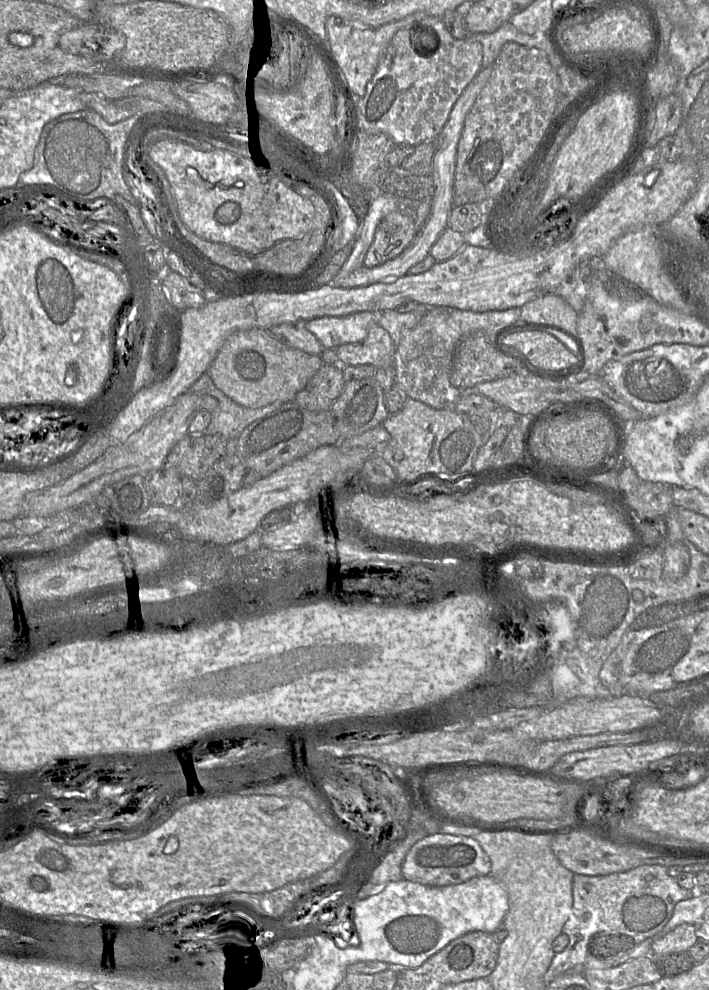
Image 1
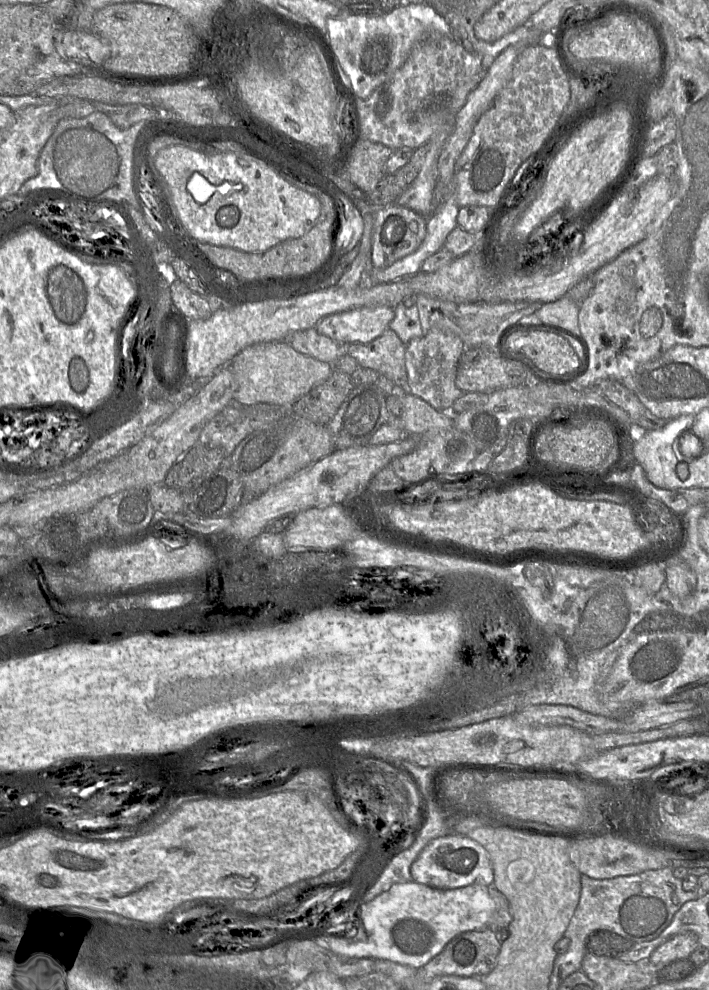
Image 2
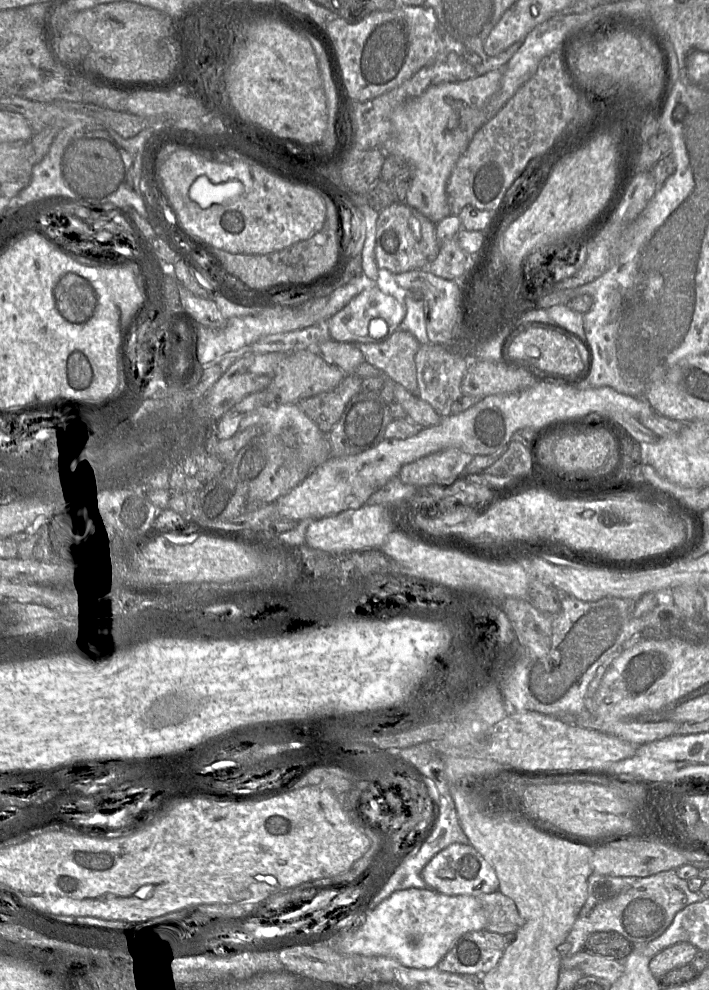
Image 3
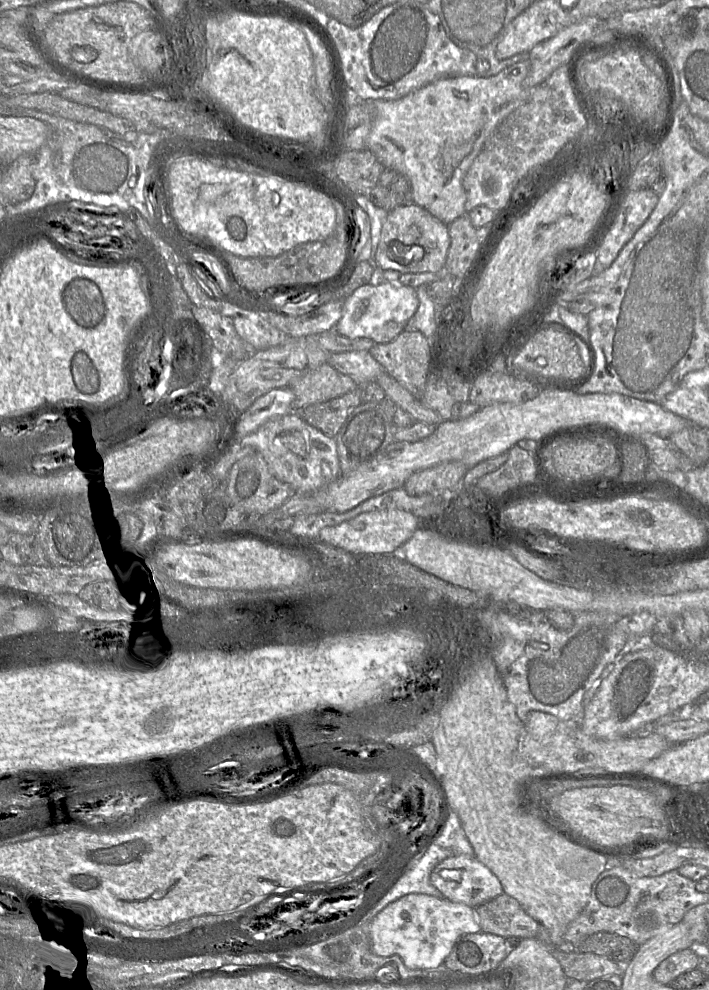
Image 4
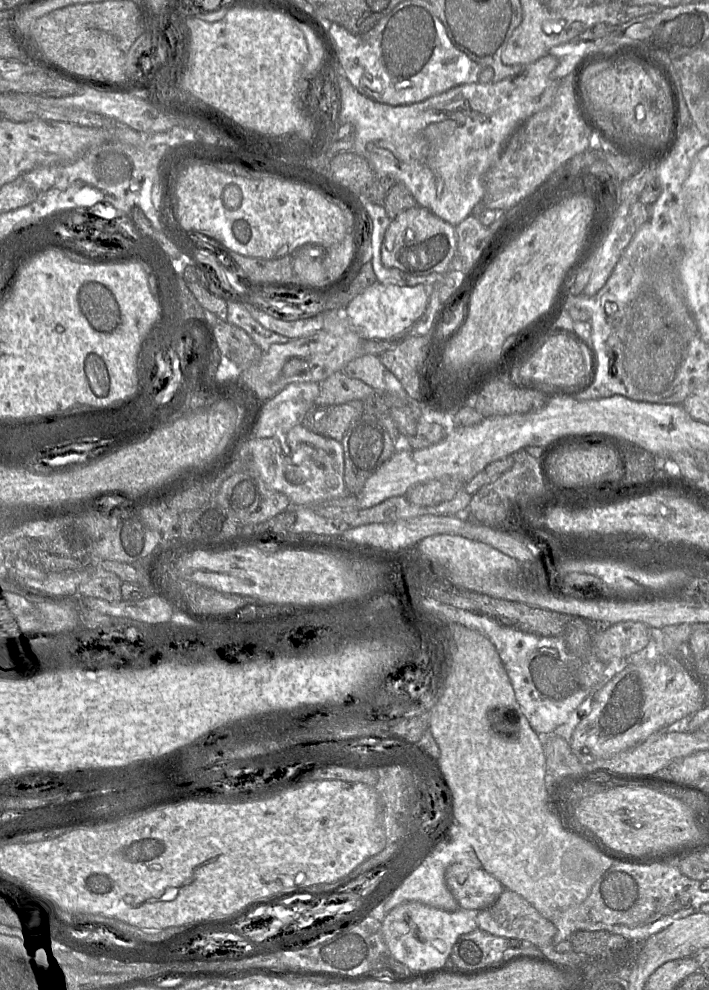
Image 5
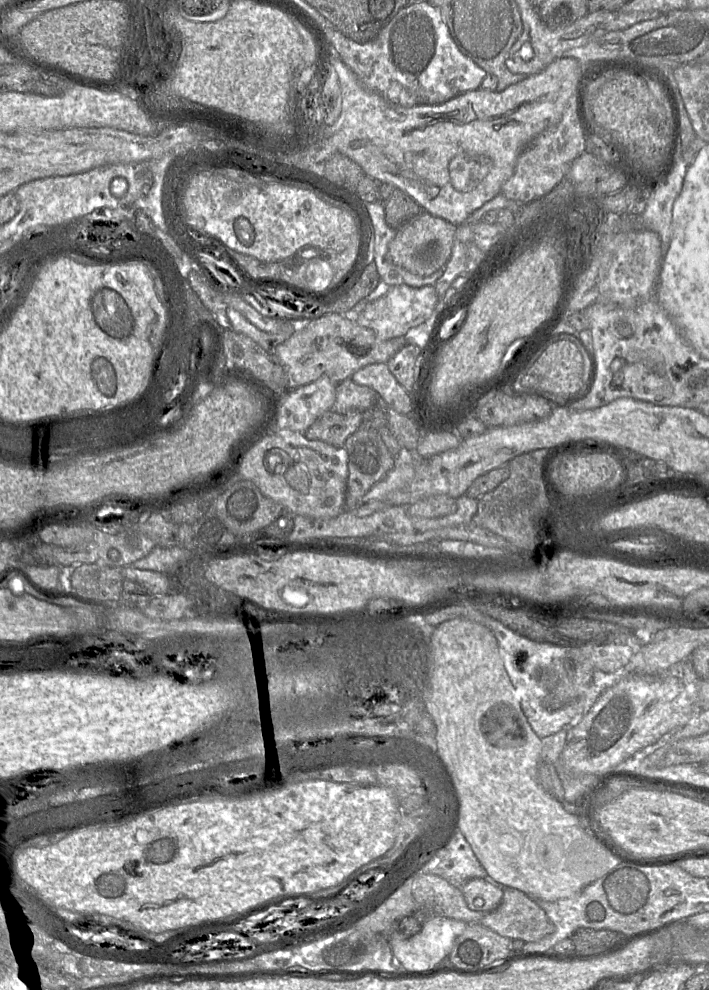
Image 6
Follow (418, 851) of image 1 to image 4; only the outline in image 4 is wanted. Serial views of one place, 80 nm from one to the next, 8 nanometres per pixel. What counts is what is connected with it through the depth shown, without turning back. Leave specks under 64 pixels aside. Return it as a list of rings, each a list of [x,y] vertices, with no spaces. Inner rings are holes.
[[[452,856],[444,859],[432,871],[430,880],[445,899],[474,909],[504,893],[498,878],[475,857]]]

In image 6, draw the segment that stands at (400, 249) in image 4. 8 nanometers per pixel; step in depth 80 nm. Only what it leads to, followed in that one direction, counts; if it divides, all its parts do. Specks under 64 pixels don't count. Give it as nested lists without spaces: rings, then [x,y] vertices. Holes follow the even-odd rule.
[[[422,211],[398,228],[395,238],[389,243],[389,253],[393,263],[418,276],[432,275],[449,260],[456,227],[440,217]]]

